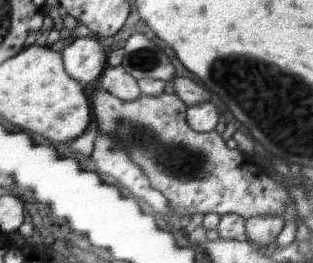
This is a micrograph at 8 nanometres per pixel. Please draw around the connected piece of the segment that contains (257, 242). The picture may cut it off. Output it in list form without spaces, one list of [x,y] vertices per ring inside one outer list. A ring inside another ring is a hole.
[[[256,215],[245,220],[245,237],[253,246],[267,247],[275,243],[275,238],[285,227],[284,216]]]

